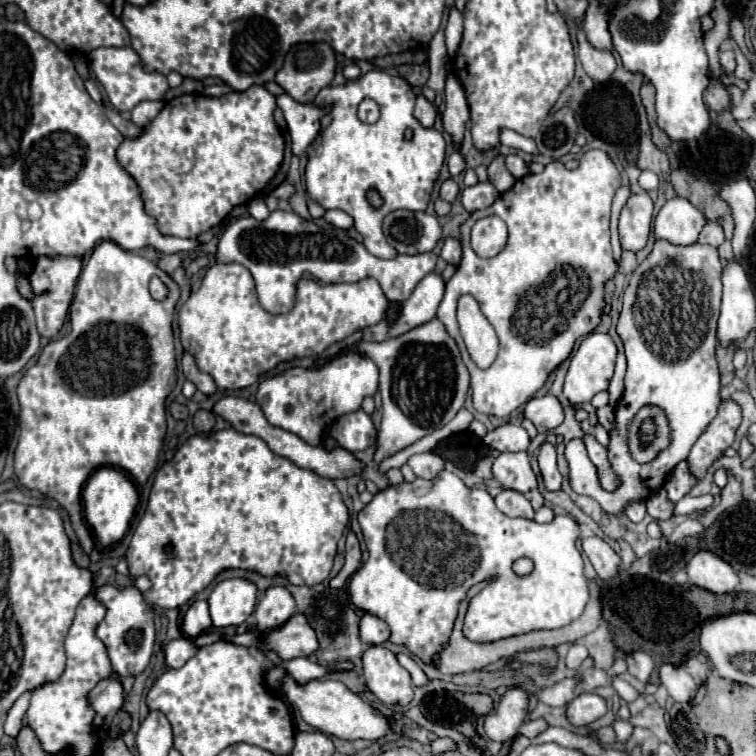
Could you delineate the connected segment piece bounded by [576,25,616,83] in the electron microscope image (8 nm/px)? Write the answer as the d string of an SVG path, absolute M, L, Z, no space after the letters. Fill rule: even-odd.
M582 25L578 27L576 31L576 39L578 39L578 57L582 61L582 67L584 71L596 81L596 83L602 83L602 81L608 81L612 71L616 69L616 61L612 57L610 51L604 51L604 49L596 49L588 43L586 35L584 35L584 29Z

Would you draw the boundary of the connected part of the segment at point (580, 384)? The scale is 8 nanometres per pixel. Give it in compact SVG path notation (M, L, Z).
M590 333L588 337L582 339L578 351L572 355L570 359L570 367L566 373L566 381L564 381L564 395L568 397L568 401L572 405L576 403L586 403L590 401L598 391L608 389L608 383L614 375L614 365L616 365L616 345L612 341L610 335L606 333Z

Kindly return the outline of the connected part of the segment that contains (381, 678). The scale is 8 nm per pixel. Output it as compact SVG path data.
M376 645L370 647L364 657L366 687L384 705L408 705L414 697L410 673L396 661L396 655Z

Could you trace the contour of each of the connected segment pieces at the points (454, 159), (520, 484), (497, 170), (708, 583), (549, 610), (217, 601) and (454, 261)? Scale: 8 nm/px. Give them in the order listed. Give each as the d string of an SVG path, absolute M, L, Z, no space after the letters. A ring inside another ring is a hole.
M454 151L454 153L448 157L448 171L450 171L452 177L456 177L458 173L464 171L464 157L462 157L462 153Z
M500 453L492 465L494 479L504 489L514 489L520 493L526 493L530 489L536 489L538 481L530 467L528 453Z
M496 157L496 159L490 163L488 175L490 175L492 185L494 185L500 193L508 191L508 189L514 185L514 181L516 181L516 179L510 175L510 171L506 169L506 165L504 165L504 157Z
M698 551L686 565L688 583L702 587L712 593L734 593L738 591L738 573L710 551Z
M446 469L440 471L440 475L434 479L432 489L418 491L414 483L386 487L384 491L376 493L374 499L358 513L358 521L364 533L368 561L348 581L349 600L358 609L384 619L390 625L390 641L408 647L414 657L428 665L432 655L436 655L448 643L460 601L466 597L472 585L480 581L488 581L488 585L468 603L468 617L464 623L464 631L470 641L498 641L536 629L560 629L578 619L590 599L582 555L576 549L576 543L582 539L582 529L570 515L556 515L550 523L536 523L524 517L508 517L496 509L488 491L476 487L468 489L462 479ZM468 545L476 545L478 555L468 555ZM462 549L466 553L462 553L460 573L448 573L458 571L452 569L452 561L454 553L460 553ZM518 557L528 557L534 561L534 571L530 577L518 577L512 573L512 563Z
M228 579L216 585L208 597L214 627L238 627L256 605L256 585L246 579Z
M446 239L444 245L442 245L440 257L442 257L446 263L458 267L458 265L460 265L460 259L462 259L462 247L460 247L460 241L458 241L458 239Z

